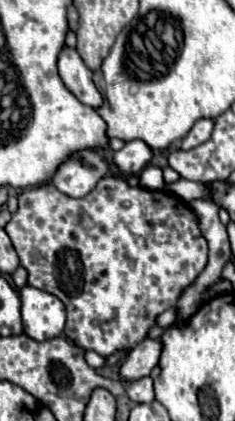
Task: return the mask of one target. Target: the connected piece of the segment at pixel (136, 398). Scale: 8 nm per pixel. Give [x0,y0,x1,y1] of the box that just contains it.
[128,376,154,402]

